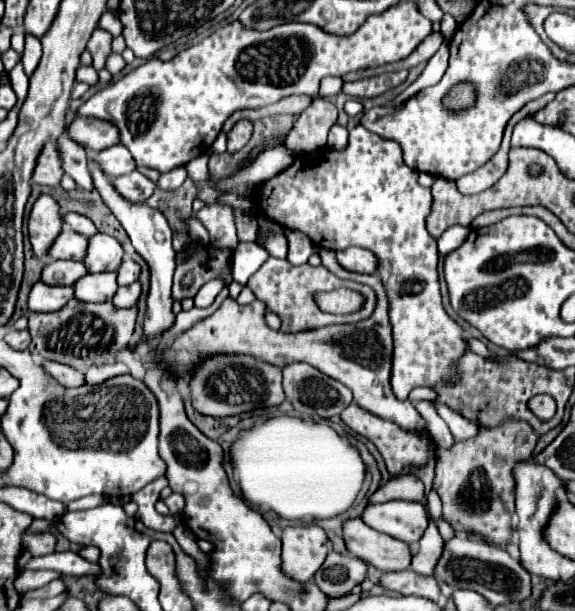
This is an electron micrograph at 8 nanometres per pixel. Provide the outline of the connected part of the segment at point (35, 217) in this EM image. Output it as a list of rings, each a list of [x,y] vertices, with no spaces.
[[[41,195],[29,215],[29,241],[37,257],[45,257],[55,237],[63,229],[59,203],[51,195]]]

